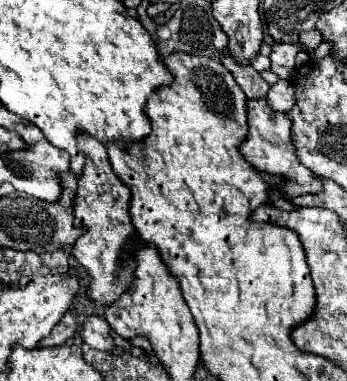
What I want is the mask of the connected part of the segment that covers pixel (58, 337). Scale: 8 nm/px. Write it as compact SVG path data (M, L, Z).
M72 312L72 314L66 314L60 324L56 324L50 332L48 338L40 340L40 348L48 348L48 346L60 346L64 344L68 338L74 336L74 318L78 316L78 312Z

